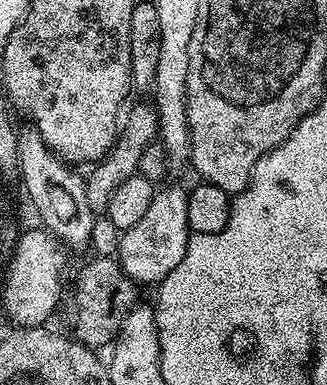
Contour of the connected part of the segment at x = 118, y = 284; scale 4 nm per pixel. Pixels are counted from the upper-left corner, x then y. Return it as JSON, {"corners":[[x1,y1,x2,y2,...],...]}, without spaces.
{"corners":[[113,255,98,256,90,260,78,272,78,281,72,284,72,303,74,302,73,339,79,344,95,350,109,345,122,329,126,315,139,303,139,285,134,283,119,261]]}

